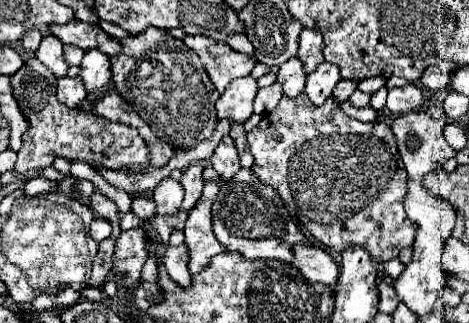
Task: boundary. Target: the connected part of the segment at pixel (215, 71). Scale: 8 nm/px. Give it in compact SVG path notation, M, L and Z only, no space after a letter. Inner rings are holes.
M185 35L183 43L199 55L199 59L205 65L207 75L211 77L211 81L219 93L223 93L223 89L233 79L249 75L255 65L253 57L233 51L227 43L211 41L205 35Z

